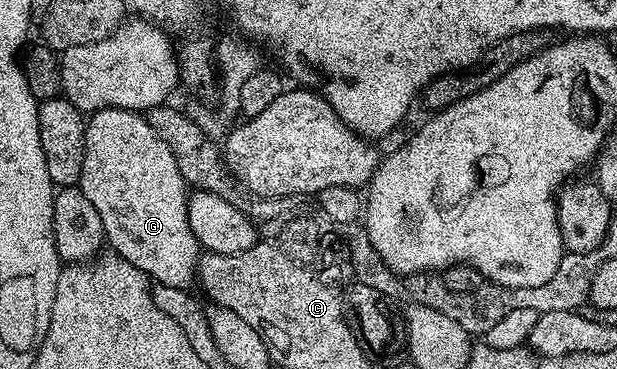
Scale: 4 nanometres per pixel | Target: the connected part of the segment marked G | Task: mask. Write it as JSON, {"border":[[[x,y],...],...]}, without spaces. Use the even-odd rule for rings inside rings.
{"border":[[[104,107],[89,116],[80,188],[100,215],[105,242],[113,254],[136,265],[155,284],[189,288],[195,282],[200,248],[188,225],[188,187],[182,182],[182,168],[172,157],[172,149],[156,137],[145,114],[125,107]]]}

